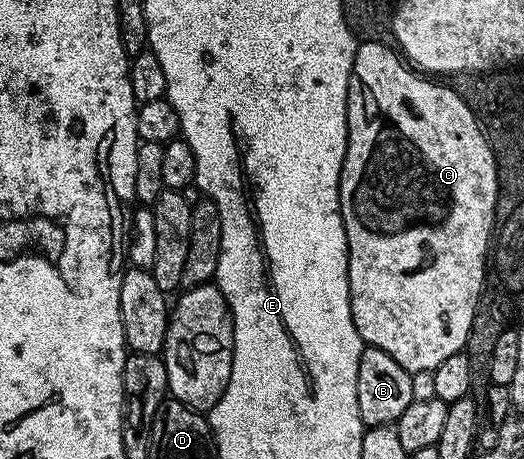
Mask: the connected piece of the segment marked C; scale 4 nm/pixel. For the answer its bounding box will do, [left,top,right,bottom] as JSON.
[338,41,498,372]

